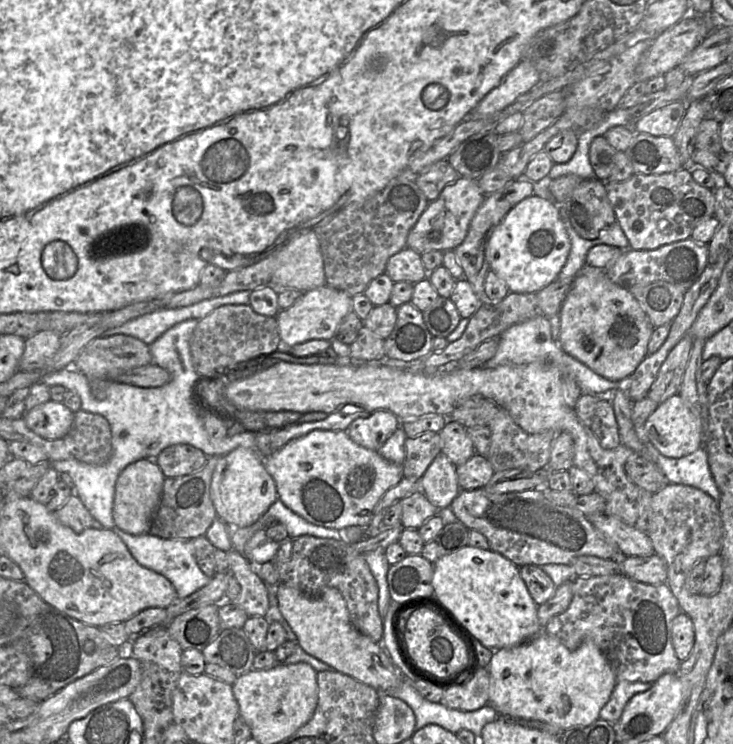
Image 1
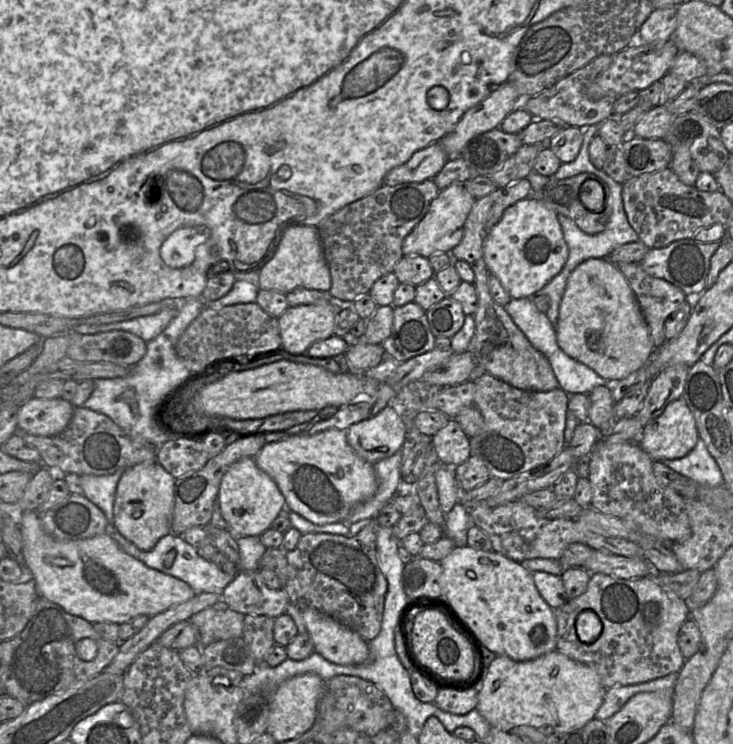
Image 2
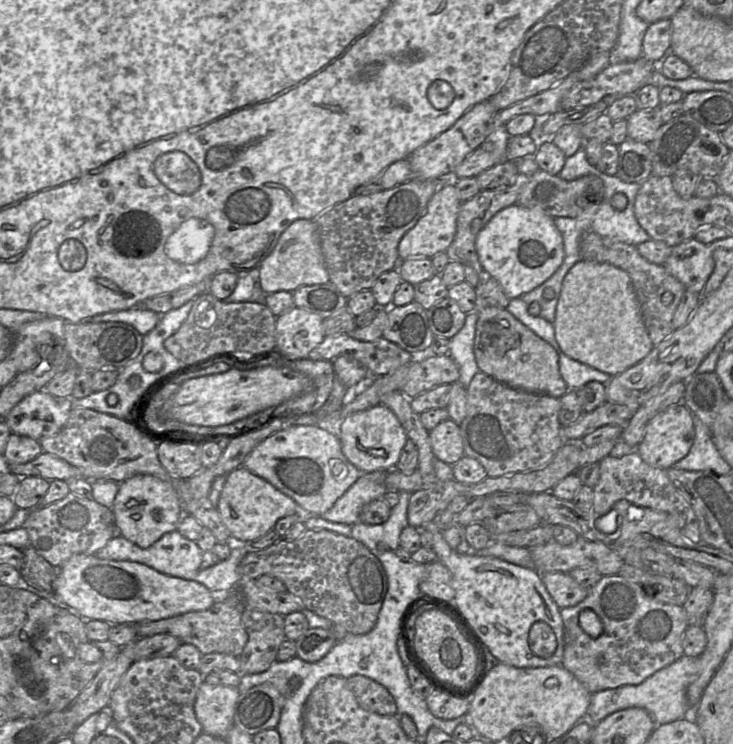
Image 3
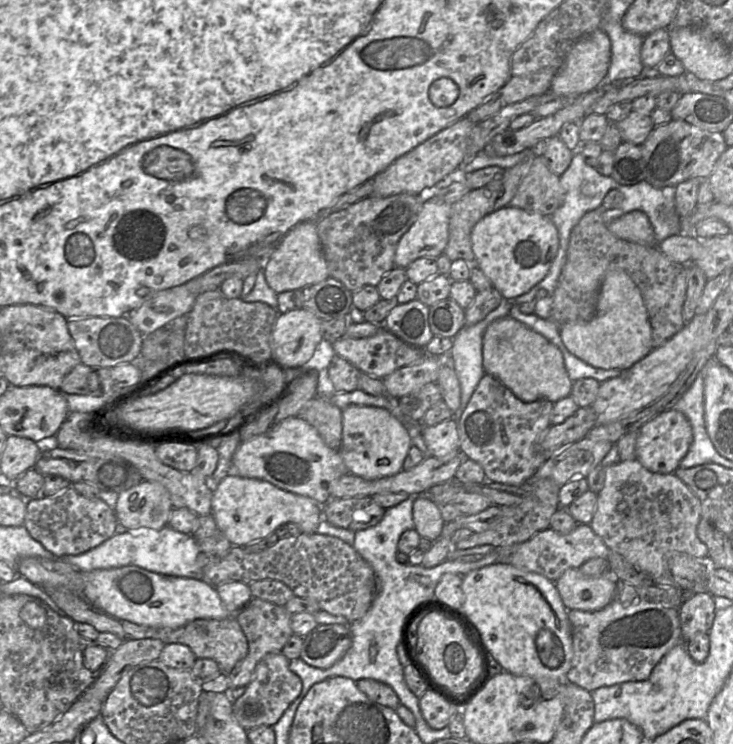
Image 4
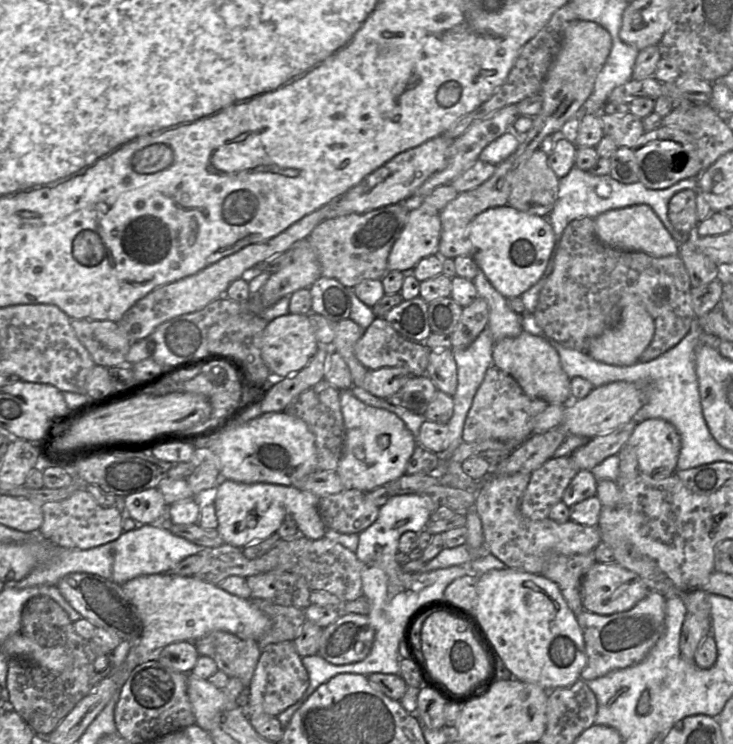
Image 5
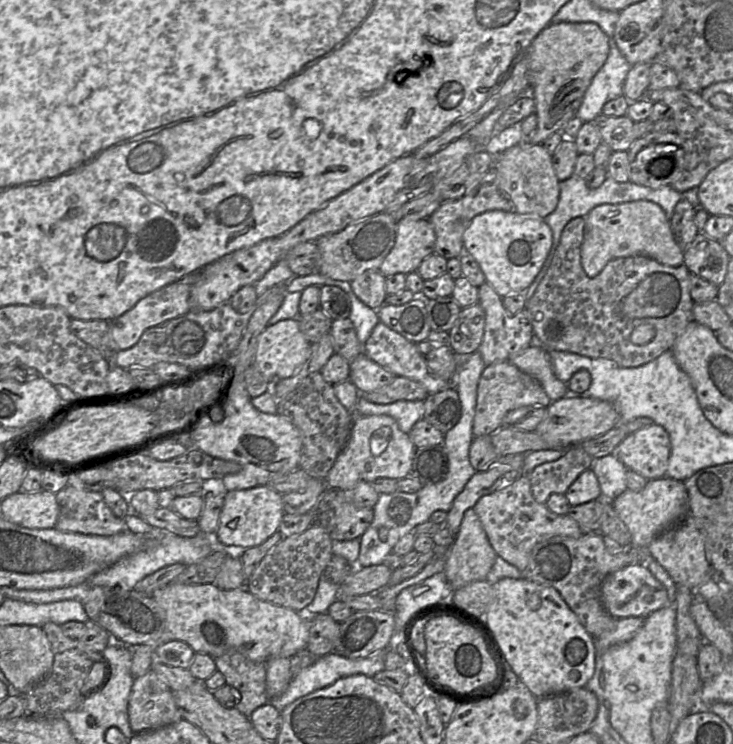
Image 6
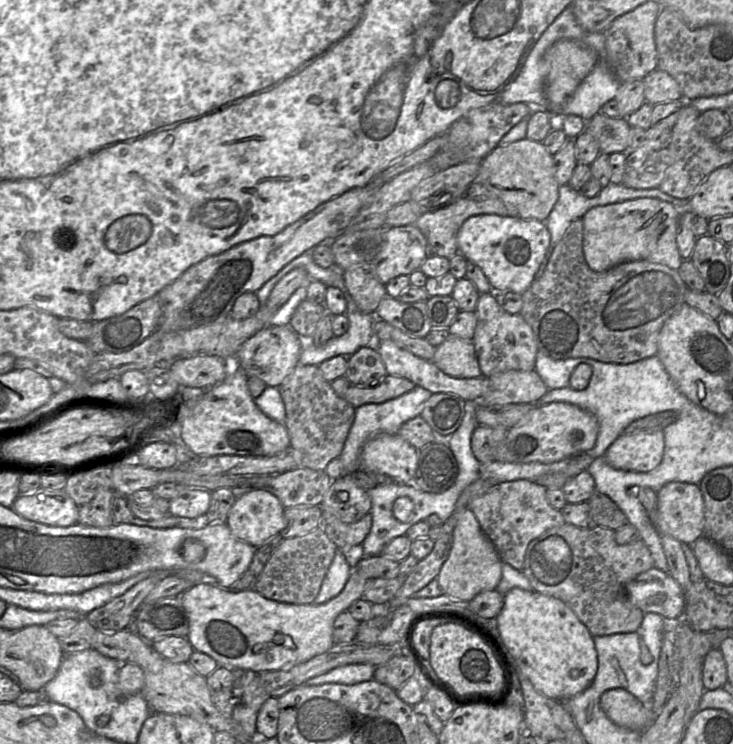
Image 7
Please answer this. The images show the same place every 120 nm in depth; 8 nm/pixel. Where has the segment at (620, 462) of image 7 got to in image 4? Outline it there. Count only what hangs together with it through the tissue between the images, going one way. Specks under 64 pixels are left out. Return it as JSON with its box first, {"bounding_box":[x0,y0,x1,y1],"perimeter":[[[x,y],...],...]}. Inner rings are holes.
{"bounding_box":[635,408,692,474],"perimeter":[[[671,408],[647,421],[637,431],[635,458],[650,472],[671,474],[679,467],[692,441],[692,428],[688,419],[682,412]]]}

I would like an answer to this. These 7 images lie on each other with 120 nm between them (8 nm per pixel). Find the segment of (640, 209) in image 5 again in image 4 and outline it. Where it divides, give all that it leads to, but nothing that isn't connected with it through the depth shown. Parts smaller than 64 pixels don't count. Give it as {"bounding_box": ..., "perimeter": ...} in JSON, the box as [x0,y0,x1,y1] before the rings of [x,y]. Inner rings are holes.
{"bounding_box":[607,210,656,246],"perimeter":[[[634,210],[607,225],[610,233],[619,239],[645,246],[656,244],[653,227],[644,212]]]}

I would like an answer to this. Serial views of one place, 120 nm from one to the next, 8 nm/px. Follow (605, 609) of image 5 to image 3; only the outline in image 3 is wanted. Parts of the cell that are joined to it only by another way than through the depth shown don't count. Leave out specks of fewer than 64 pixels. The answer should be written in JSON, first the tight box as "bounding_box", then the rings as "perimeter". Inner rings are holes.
{"bounding_box":[542,572,588,607],"perimeter":[[[548,572],[542,575],[542,581],[557,606],[573,607],[583,601],[588,590],[580,586],[568,573]]]}

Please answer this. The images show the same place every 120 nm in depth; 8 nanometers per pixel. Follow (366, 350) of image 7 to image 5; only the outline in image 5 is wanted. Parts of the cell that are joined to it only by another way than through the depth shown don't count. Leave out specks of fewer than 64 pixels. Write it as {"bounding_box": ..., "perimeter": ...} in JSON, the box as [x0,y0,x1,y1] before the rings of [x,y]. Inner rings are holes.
{"bounding_box":[362,367,411,399],"perimeter":[[[403,367],[368,370],[362,388],[376,397],[386,399],[402,388],[411,377],[409,371]]]}

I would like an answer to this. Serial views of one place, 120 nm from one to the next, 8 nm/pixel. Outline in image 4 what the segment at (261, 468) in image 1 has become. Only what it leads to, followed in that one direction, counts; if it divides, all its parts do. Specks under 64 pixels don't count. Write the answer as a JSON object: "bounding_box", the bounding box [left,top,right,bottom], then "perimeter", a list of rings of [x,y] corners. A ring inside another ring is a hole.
{"bounding_box":[212,473,323,546],"perimeter":[[[230,473],[218,485],[212,498],[212,515],[233,546],[247,546],[275,533],[282,524],[296,523],[303,533],[314,533],[323,519],[323,507],[312,498],[283,490],[274,484]]]}

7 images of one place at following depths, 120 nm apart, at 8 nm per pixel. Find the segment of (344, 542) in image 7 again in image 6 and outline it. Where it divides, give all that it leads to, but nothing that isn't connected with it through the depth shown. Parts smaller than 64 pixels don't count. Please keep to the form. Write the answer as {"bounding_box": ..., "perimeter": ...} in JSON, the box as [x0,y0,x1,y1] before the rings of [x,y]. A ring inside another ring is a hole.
{"bounding_box":[314,488,374,540],"perimeter":[[[326,488],[314,509],[314,523],[319,524],[332,540],[360,538],[374,517],[373,508],[359,508],[344,498],[344,490]]]}

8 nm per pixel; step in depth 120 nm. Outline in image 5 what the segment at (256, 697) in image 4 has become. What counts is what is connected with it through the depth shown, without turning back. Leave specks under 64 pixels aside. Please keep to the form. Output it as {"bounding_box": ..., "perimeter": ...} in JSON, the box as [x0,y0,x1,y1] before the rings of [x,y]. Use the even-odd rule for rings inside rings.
{"bounding_box":[247,641,308,717],"perimeter":[[[293,641],[267,646],[262,650],[248,688],[247,716],[264,713],[277,717],[302,697],[308,685],[308,673],[302,665],[302,657],[297,653]]]}

